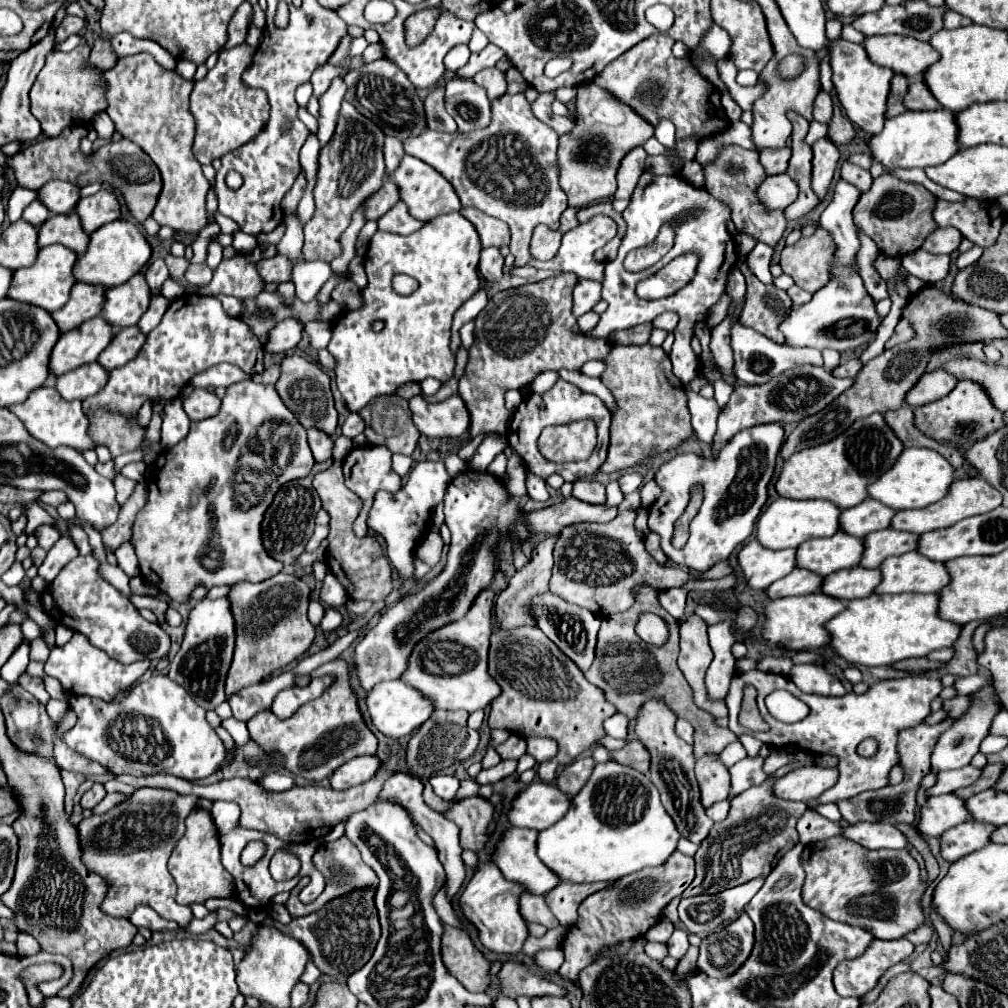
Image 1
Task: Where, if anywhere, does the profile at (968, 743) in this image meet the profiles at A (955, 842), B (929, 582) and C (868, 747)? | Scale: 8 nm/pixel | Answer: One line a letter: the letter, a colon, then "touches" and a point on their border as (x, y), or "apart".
A: apart
B: apart
C: apart

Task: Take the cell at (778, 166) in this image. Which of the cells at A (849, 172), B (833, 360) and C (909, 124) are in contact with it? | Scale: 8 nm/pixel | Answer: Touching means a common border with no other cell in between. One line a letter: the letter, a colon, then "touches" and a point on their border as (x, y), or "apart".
A: apart
B: apart
C: apart

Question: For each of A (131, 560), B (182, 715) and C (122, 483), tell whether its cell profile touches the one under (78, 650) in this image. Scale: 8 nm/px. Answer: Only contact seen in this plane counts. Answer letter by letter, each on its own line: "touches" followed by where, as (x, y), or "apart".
A: apart
B: touches (102, 699)
C: apart

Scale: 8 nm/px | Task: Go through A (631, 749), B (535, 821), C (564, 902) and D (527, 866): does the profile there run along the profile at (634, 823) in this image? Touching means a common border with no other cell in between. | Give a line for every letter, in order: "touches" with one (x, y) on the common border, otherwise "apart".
A: touches (630, 766)
B: touches (560, 818)
C: touches (585, 883)
D: touches (543, 861)

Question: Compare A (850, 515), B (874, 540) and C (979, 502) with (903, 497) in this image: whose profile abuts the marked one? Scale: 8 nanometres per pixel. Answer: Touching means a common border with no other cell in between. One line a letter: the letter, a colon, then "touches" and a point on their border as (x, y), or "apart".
A: touches (883, 503)
B: apart
C: touches (932, 502)

